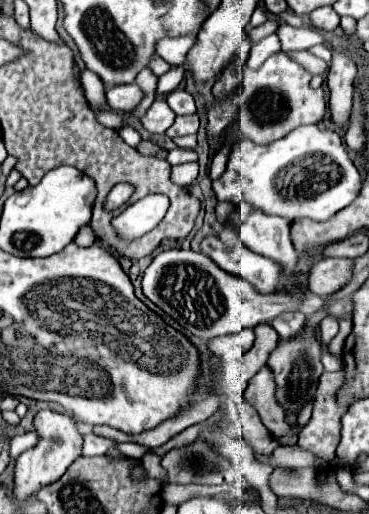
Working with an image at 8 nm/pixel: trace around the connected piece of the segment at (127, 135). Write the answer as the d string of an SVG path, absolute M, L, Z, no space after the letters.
M124 126L124 128L120 128L120 132L118 132L120 136L122 136L122 140L126 142L126 144L130 144L132 148L136 148L140 142L142 142L142 136L134 130L134 128L130 128L130 126Z

